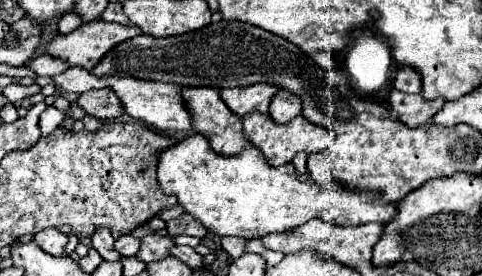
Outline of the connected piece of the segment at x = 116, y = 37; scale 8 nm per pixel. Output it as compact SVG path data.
M99 19L85 23L67 35L57 33L43 49L47 55L63 59L69 65L91 69L113 45L127 41L135 35L141 35L141 29L135 25L117 25Z

